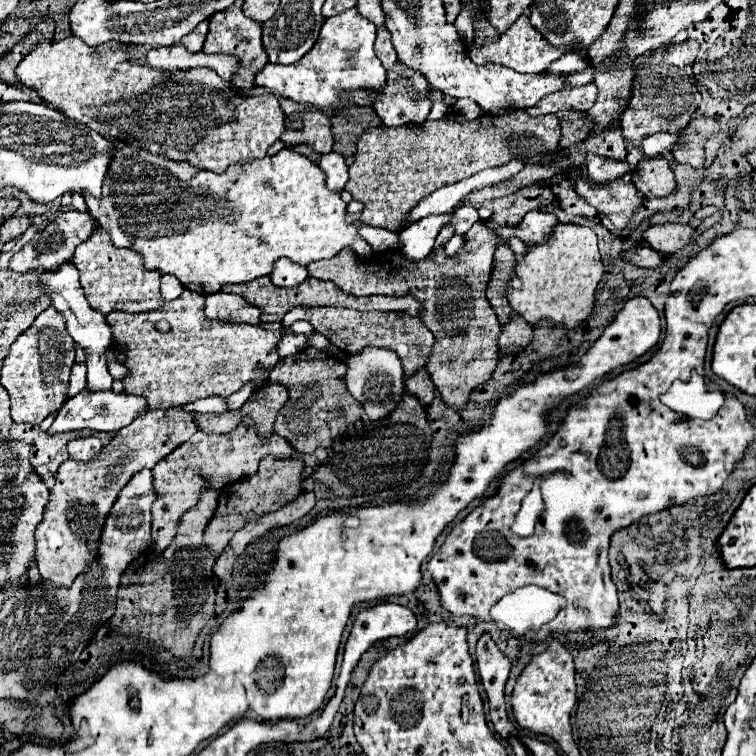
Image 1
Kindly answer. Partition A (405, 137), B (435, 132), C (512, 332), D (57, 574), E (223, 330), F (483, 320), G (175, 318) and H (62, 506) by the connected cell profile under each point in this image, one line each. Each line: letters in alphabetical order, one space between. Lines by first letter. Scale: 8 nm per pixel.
A B
C
D H
E G
F

